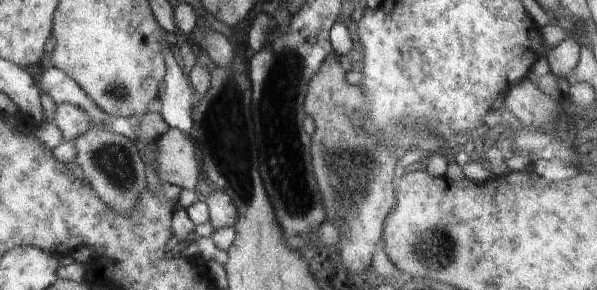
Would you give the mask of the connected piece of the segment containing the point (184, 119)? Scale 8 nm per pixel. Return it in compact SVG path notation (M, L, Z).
M161 43L163 47L163 61L165 61L164 91L160 95L161 117L169 127L177 127L181 133L189 136L193 129L191 109L194 106L194 90L189 79L183 74L178 61L171 53L168 44Z

